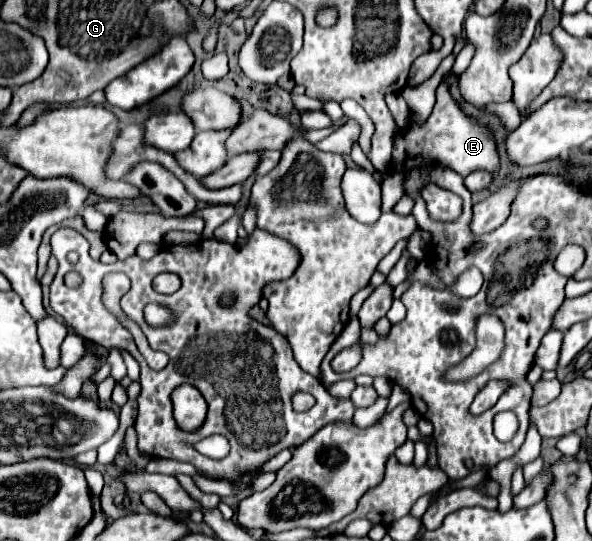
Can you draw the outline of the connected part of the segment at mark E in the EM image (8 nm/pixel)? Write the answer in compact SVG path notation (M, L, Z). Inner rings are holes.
M442 82L436 90L436 104L432 114L422 124L418 124L410 114L408 126L396 132L390 168L392 172L402 176L406 176L412 170L426 172L434 168L448 168L458 172L460 176L466 176L468 172L476 172L476 170L498 172L500 152L494 138L494 130L486 124L480 124L472 116L464 114L460 104L452 98L448 82Z

